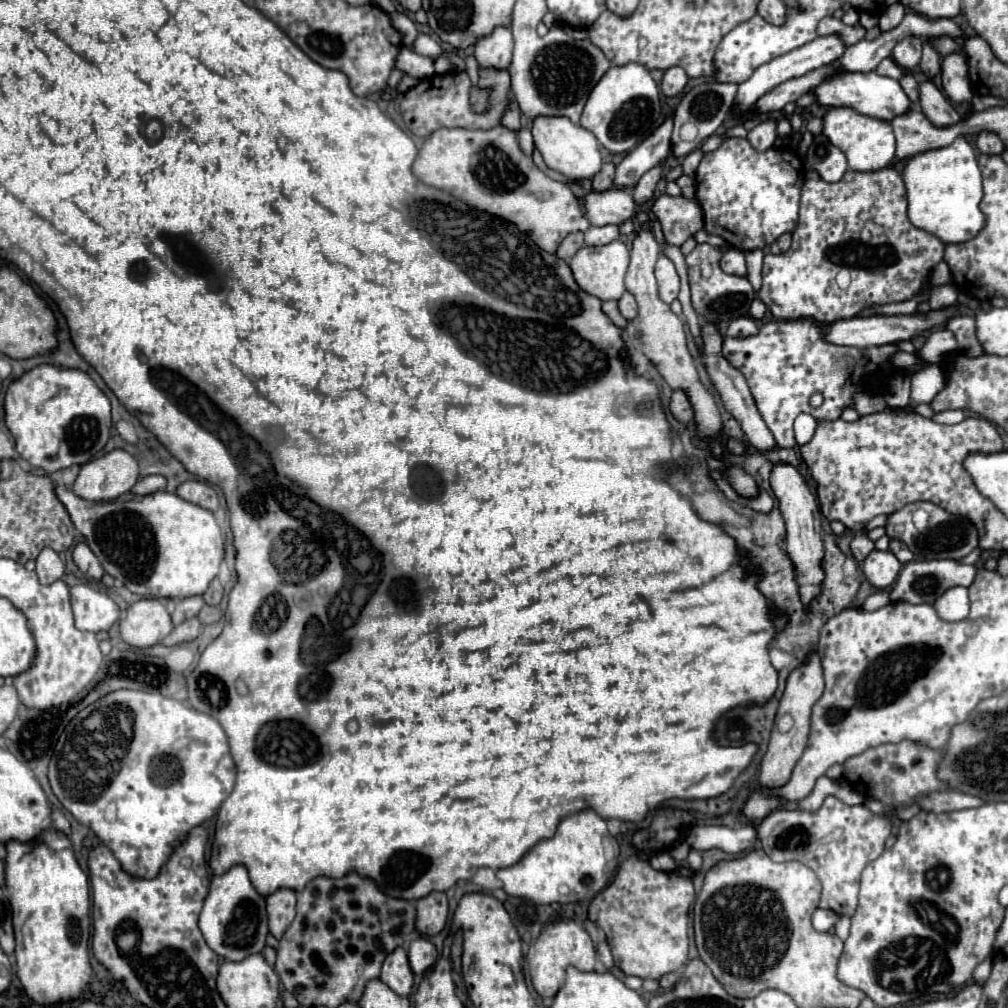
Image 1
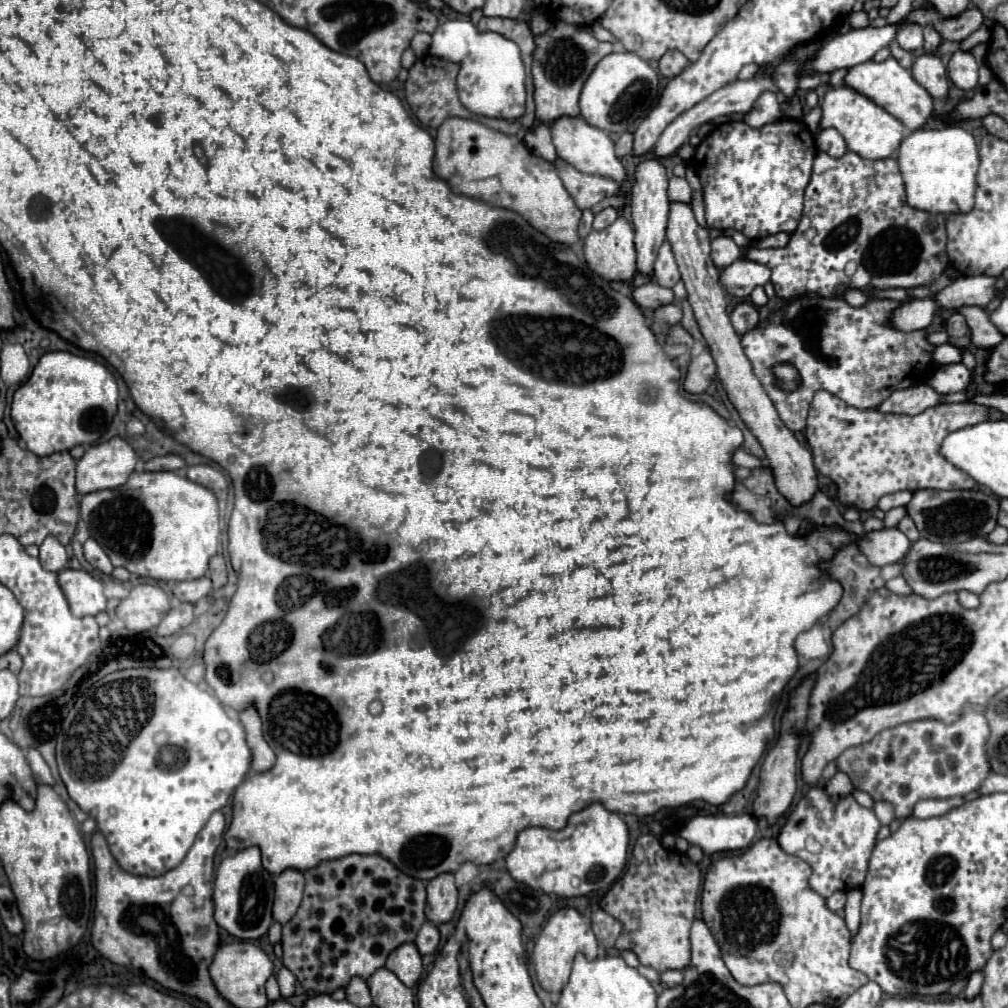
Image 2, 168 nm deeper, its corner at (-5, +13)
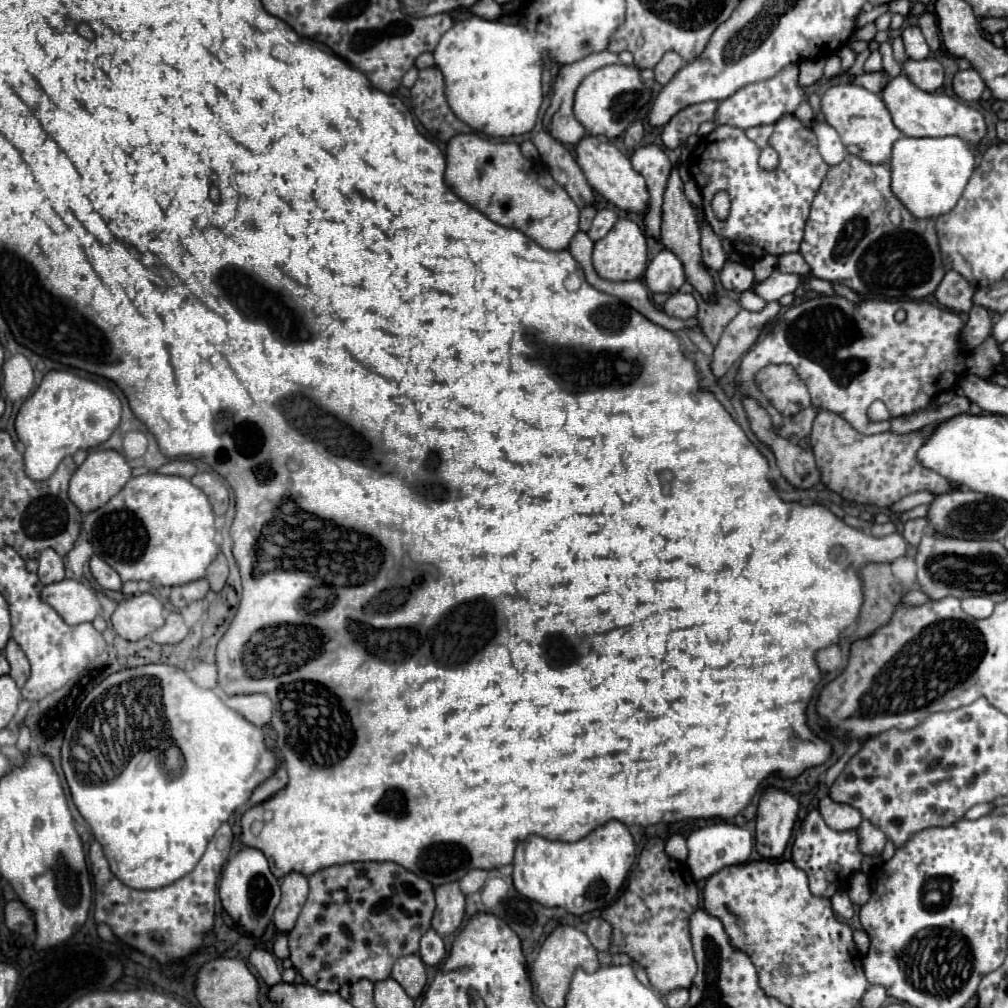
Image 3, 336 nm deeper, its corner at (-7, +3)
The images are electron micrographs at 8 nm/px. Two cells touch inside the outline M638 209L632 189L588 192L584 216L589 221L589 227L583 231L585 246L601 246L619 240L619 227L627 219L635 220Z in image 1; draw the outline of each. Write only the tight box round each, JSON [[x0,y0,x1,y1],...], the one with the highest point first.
[[585,188,639,227],[583,225,620,246]]

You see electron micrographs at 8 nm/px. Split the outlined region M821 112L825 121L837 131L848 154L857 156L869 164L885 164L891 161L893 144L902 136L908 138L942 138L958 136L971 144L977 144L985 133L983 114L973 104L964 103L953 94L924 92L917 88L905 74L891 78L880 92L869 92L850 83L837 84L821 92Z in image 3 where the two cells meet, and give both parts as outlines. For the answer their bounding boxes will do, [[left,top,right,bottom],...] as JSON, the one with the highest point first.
[[878,74,985,144],[820,83,904,165]]

